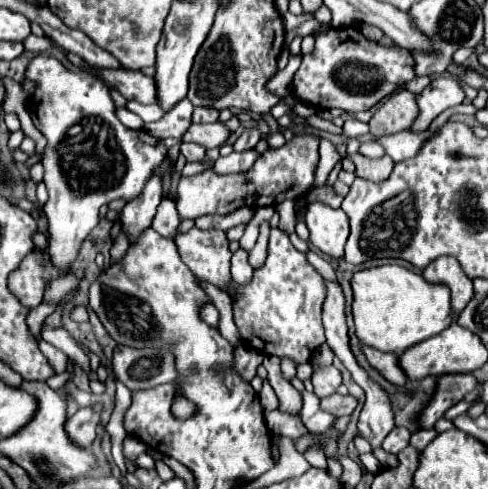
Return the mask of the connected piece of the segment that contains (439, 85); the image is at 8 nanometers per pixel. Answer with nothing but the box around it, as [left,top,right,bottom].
[410,78,465,132]

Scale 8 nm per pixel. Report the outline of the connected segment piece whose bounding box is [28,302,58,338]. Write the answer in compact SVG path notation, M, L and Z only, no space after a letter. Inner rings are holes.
M42 302L40 306L32 308L30 314L28 314L28 326L30 330L36 334L36 338L40 338L40 324L56 310L58 304L48 304L48 302Z

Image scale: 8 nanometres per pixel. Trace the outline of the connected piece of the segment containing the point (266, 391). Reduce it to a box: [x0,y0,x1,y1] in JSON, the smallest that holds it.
[260,379,278,410]

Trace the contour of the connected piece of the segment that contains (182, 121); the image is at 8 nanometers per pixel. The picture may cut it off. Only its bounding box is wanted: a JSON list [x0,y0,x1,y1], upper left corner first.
[144,100,194,140]

